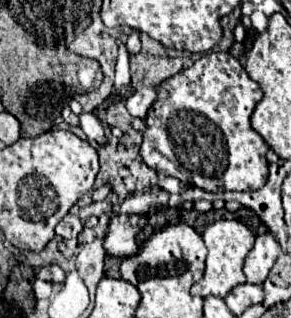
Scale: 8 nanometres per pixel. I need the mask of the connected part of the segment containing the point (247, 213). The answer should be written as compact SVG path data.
M241 207L239 211L228 212L226 210L222 210L221 218L223 219L237 219L237 221L241 221L241 223L245 223L255 235L261 235L261 233L265 233L267 231L267 225L251 211L251 209L245 209L245 207Z

